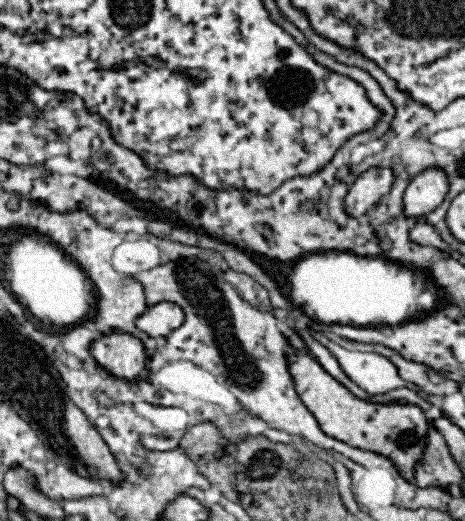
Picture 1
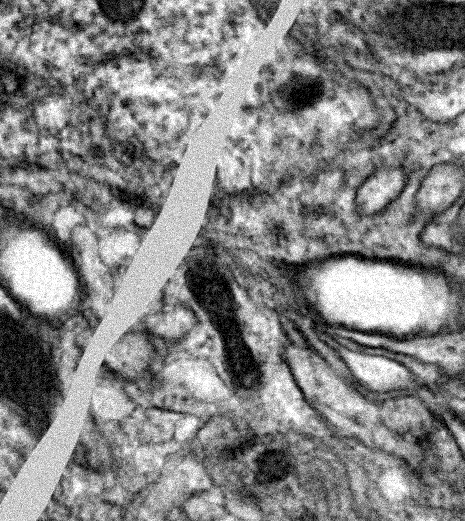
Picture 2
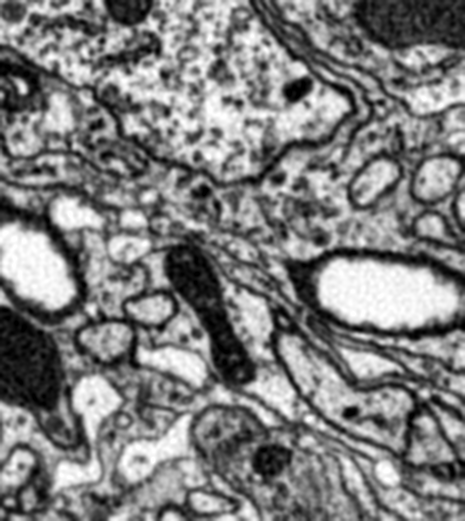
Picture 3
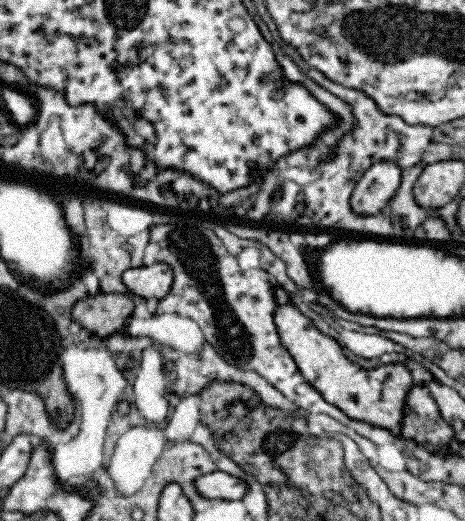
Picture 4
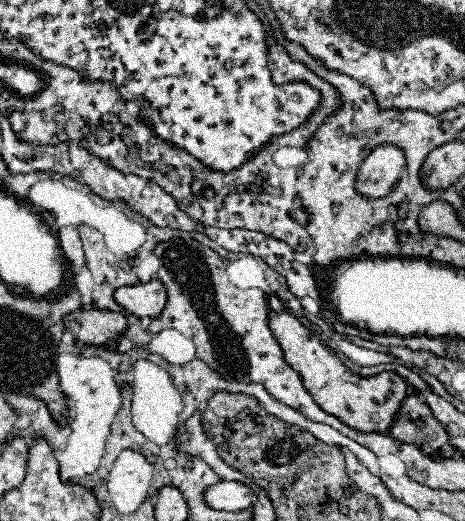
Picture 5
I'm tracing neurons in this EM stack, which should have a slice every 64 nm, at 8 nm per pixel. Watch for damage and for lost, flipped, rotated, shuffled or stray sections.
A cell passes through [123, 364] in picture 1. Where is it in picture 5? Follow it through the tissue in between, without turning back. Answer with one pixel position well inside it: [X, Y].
[97, 327]

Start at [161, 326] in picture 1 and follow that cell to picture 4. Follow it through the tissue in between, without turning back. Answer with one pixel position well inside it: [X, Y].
[155, 281]

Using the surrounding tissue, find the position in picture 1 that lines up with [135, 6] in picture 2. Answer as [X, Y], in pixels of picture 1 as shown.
[143, 10]

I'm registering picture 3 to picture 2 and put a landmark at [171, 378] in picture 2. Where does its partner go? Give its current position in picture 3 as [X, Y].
[159, 372]

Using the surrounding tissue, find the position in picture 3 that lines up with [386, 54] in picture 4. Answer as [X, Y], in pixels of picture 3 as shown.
[388, 40]

